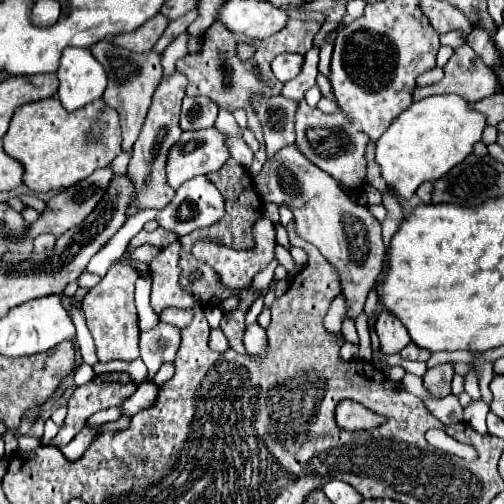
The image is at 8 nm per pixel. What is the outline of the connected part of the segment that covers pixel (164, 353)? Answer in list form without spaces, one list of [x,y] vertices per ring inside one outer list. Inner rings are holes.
[[[159,322],[153,330],[141,332],[141,358],[147,364],[147,382],[151,382],[163,362],[173,362],[181,344],[181,328]]]

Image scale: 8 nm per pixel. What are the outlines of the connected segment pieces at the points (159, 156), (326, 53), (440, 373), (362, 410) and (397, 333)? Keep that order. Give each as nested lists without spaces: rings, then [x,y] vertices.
[[[175,72],[171,78],[163,78],[159,88],[153,94],[153,104],[147,112],[145,126],[139,134],[139,140],[133,144],[133,158],[129,162],[129,176],[137,182],[137,198],[133,200],[133,210],[129,210],[129,216],[133,216],[141,208],[165,208],[175,190],[165,186],[165,154],[169,152],[169,146],[181,136],[179,128],[179,110],[181,110],[181,100],[185,96],[185,76]]]
[[[335,32],[329,36],[329,40],[321,46],[321,54],[319,54],[319,70],[323,74],[329,74],[329,62],[331,62],[331,50],[333,50],[333,38]]]
[[[439,364],[427,370],[423,376],[425,388],[439,398],[445,398],[451,394],[451,380],[453,380],[453,364]]]
[[[341,400],[335,408],[335,420],[337,426],[341,426],[343,430],[377,428],[381,422],[385,422],[383,416],[367,410],[363,404],[357,404],[355,400]]]
[[[383,310],[379,314],[375,330],[381,340],[381,350],[385,354],[397,354],[399,350],[403,350],[405,344],[409,344],[409,334],[405,326],[401,326],[401,322],[389,310]]]

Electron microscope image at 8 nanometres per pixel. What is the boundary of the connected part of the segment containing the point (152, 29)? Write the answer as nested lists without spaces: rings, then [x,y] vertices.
[[[157,14],[145,26],[137,28],[133,32],[117,34],[113,38],[113,42],[117,42],[117,46],[125,46],[127,50],[133,50],[133,52],[149,52],[155,46],[155,42],[159,40],[159,36],[165,32],[167,24],[169,24],[169,18],[163,14]]]

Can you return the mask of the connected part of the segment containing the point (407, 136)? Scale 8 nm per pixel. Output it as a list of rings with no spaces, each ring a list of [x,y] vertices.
[[[455,94],[427,96],[417,100],[405,112],[401,112],[375,142],[375,160],[381,166],[381,176],[397,190],[399,196],[411,198],[419,184],[427,180],[435,182],[453,166],[461,164],[481,140],[485,126],[485,114],[479,114],[469,102]]]

